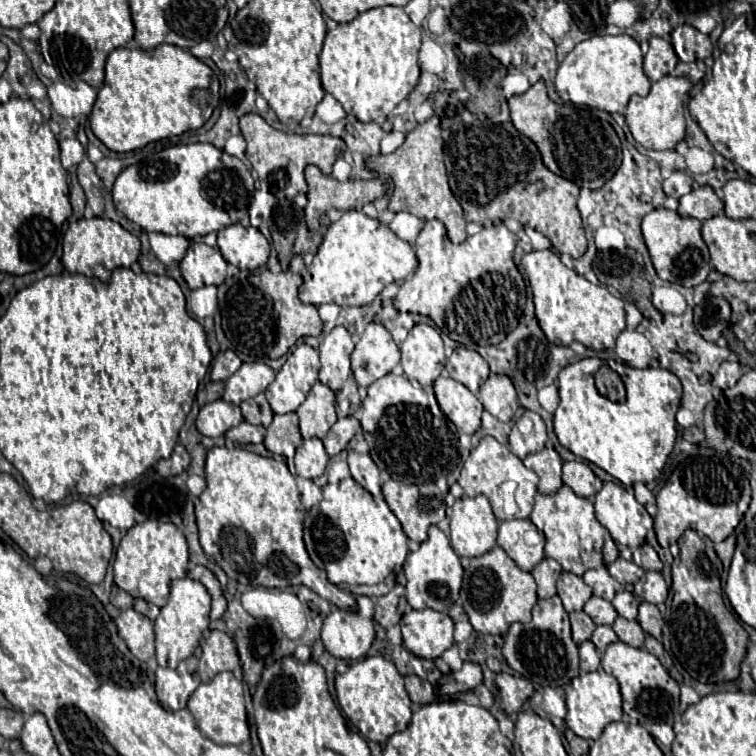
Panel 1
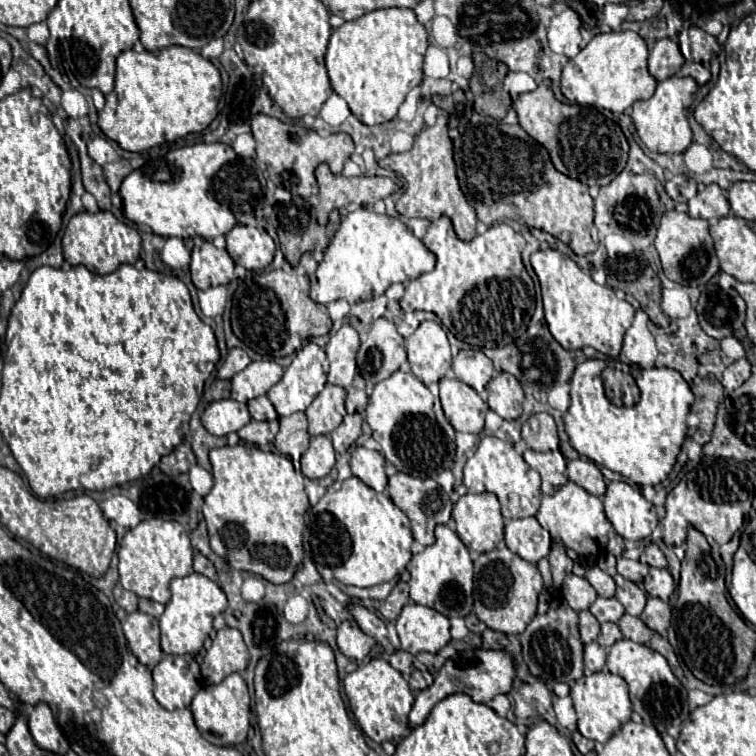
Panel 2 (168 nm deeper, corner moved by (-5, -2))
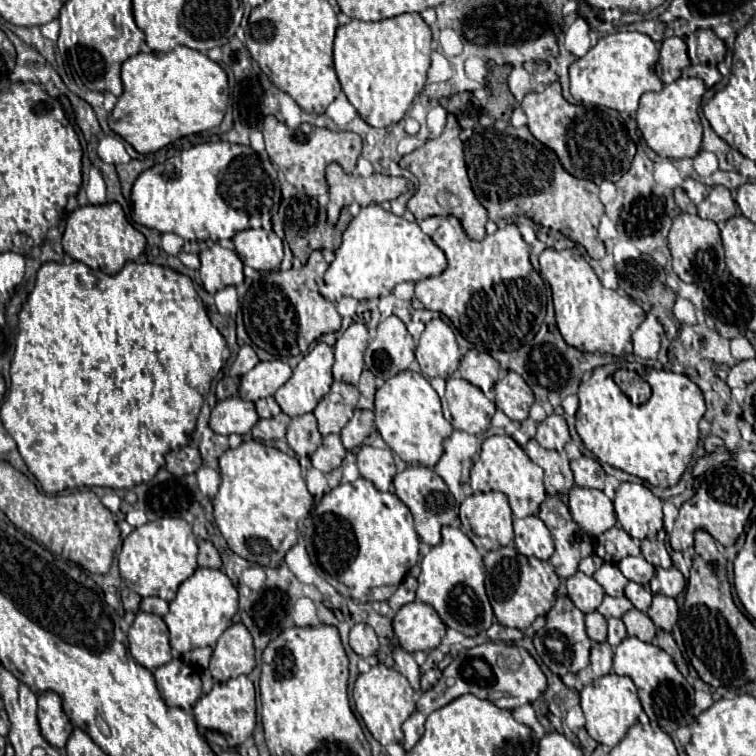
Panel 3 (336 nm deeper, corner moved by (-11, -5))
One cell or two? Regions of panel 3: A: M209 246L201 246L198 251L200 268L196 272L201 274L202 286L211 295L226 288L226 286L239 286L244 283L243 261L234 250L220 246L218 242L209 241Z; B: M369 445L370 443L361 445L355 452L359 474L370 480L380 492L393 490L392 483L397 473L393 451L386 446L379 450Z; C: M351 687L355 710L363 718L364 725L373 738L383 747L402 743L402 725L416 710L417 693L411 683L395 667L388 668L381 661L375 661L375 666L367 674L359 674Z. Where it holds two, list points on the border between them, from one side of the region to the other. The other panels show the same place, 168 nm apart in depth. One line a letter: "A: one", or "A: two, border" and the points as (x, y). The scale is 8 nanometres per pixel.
A: one
B: one
C: one

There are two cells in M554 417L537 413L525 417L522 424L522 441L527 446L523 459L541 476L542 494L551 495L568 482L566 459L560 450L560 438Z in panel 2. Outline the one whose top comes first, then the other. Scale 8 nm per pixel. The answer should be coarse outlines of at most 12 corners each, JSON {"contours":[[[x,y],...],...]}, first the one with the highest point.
{"contours":[[[525,417],[522,441],[533,451],[559,451],[554,417]],[[528,449],[523,459],[541,476],[542,494],[568,482],[566,459],[559,451]]]}

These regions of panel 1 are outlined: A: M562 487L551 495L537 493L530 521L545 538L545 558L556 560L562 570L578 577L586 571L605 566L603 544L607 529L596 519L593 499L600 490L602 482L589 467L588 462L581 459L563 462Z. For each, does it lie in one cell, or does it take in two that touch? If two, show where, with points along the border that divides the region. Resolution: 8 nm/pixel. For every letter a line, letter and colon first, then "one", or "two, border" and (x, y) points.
A: two, border (563, 484), (567, 484), (579, 496), (592, 500)

